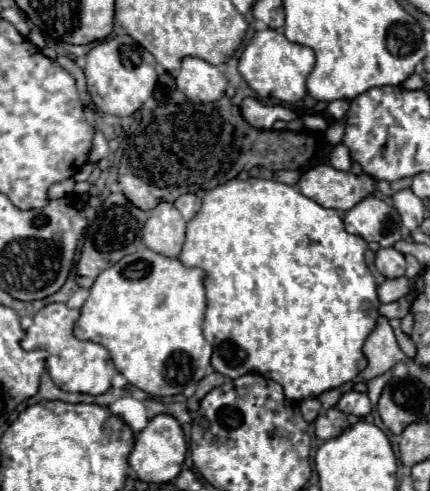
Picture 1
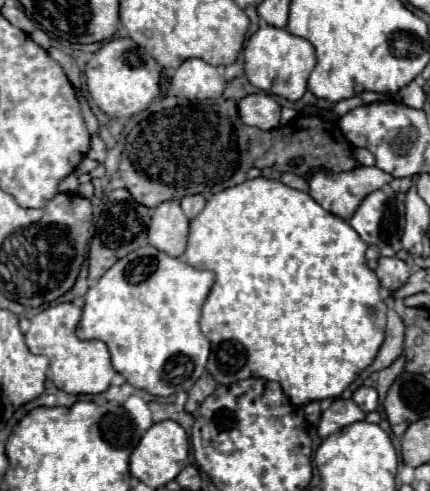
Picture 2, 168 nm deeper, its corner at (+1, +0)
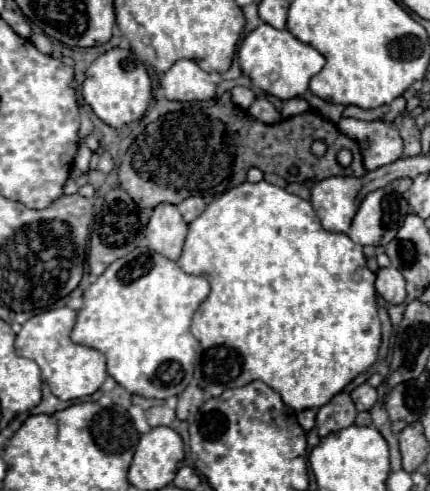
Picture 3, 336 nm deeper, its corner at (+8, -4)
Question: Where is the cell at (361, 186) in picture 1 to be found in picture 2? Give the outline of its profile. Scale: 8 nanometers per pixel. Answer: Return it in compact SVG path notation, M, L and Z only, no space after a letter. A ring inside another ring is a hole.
M357 167L345 173L329 173L329 171L317 171L311 179L309 179L309 195L329 213L341 217L341 219L349 219L355 209L359 207L359 203L373 191L385 187L387 183L393 181L393 175L377 169L377 167Z

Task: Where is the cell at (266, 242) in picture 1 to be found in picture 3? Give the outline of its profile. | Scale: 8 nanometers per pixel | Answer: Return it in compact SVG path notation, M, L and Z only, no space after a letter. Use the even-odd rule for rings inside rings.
M246 181L246 183L240 183L238 187L226 191L218 199L214 199L206 207L206 211L200 217L196 217L196 221L192 221L188 225L188 237L186 237L186 243L184 243L184 251L178 259L178 265L190 275L206 277L212 285L212 293L198 307L198 311L194 313L194 319L192 319L192 335L200 341L202 351L204 351L202 363L196 371L196 383L210 397L218 397L224 389L242 387L242 385L252 383L252 381L258 379L258 381L264 381L274 391L278 391L282 395L282 401L294 411L322 407L336 393L340 393L354 377L364 373L378 357L382 333L380 333L380 319L378 319L376 291L374 291L376 275L366 267L362 247L356 245L346 233L324 231L324 227L320 225L320 219L318 219L314 207L310 205L310 201L300 199L296 195L290 195L282 187L276 187L268 181L260 181L260 183L248 183Z

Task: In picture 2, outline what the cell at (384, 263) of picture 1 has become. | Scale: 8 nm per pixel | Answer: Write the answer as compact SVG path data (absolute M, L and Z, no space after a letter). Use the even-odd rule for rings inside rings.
M381 257L375 273L379 277L381 287L387 289L387 291L401 289L407 283L409 275L411 275L407 263L401 261L401 259L397 259L397 257Z

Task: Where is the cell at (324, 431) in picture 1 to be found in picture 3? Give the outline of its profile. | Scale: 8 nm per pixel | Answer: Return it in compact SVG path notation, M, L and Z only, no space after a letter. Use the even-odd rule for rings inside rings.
M338 393L328 401L324 407L318 409L316 415L316 429L320 437L326 437L334 431L350 427L356 419L356 407L348 393Z

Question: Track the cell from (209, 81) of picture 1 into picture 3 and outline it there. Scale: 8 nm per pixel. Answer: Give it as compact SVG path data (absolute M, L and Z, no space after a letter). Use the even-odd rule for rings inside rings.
M190 59L176 61L174 67L164 73L160 85L170 101L206 101L216 93L210 75Z

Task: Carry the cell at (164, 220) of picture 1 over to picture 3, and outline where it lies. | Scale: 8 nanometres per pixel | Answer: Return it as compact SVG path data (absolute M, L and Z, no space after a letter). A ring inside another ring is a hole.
M162 203L152 211L148 227L146 227L148 247L152 251L176 261L184 247L186 229L188 229L188 225L180 217L178 207Z

